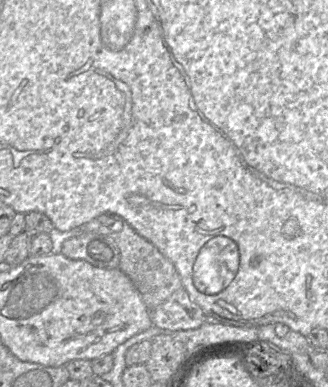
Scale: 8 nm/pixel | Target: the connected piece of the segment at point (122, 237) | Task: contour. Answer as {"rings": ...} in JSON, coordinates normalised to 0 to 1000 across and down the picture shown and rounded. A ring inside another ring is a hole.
{"rings":[[[314,553],[238,589],[216,592],[183,607],[223,612],[256,599],[332,607],[354,623],[366,643],[366,682],[360,693],[399,721],[454,804],[512,773],[537,749],[555,744],[549,713],[530,685],[366,558]]]}

